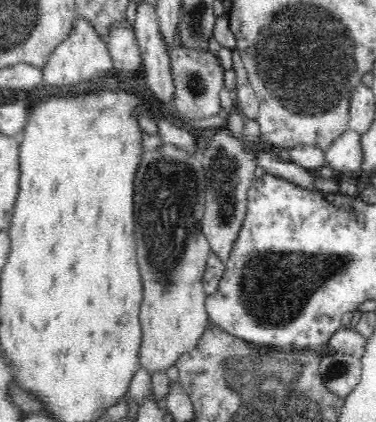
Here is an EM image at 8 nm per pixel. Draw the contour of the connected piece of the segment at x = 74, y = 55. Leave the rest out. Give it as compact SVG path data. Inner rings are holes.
M78 19L74 23L72 33L68 35L66 41L56 46L46 66L41 69L43 72L42 93L44 95L56 92L71 93L76 90L89 89L90 85L98 85L102 79L106 79L113 67L106 43L99 41L99 37L95 35L87 21Z

